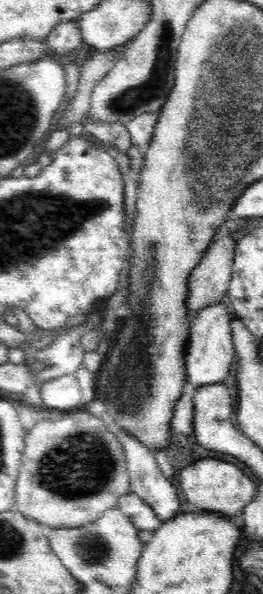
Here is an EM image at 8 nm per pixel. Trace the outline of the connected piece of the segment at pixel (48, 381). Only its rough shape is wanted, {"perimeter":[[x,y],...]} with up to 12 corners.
{"perimeter":[[75,375],[46,376],[38,386],[42,404],[68,410],[85,405]]}

